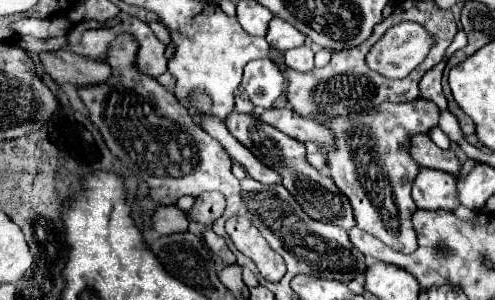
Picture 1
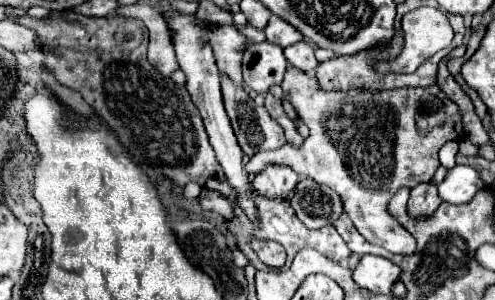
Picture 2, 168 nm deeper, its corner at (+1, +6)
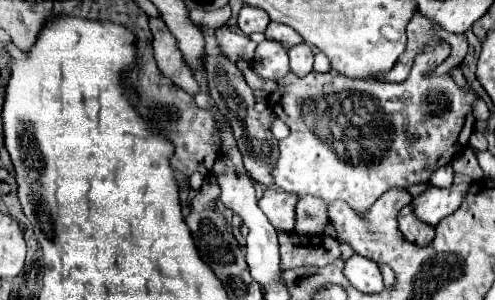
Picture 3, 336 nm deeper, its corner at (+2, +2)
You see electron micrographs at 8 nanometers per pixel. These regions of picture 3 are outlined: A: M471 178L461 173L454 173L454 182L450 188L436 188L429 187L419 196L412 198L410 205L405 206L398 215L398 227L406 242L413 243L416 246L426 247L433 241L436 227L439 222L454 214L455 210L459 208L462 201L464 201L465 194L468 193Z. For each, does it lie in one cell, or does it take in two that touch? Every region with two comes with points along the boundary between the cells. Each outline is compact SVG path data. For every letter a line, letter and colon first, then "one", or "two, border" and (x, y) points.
A: two, border (410, 204), (411, 212), (420, 221), (427, 223), (435, 229)

